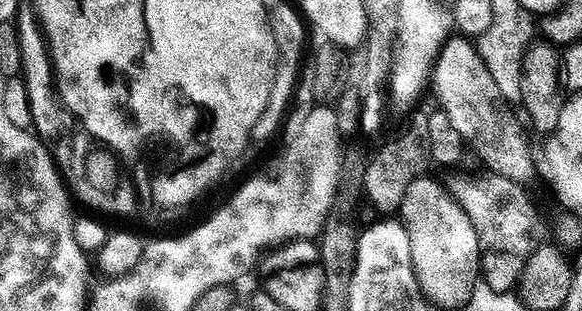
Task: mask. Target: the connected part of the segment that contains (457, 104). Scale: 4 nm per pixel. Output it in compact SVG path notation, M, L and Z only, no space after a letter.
M451 36L442 45L442 50L431 71L429 86L435 89L438 109L449 116L453 128L463 137L464 143L479 153L486 169L493 174L516 184L524 184L537 174L537 162L531 158L531 150L523 134L503 115L501 99L496 91L491 74L479 59L476 47L466 37Z

